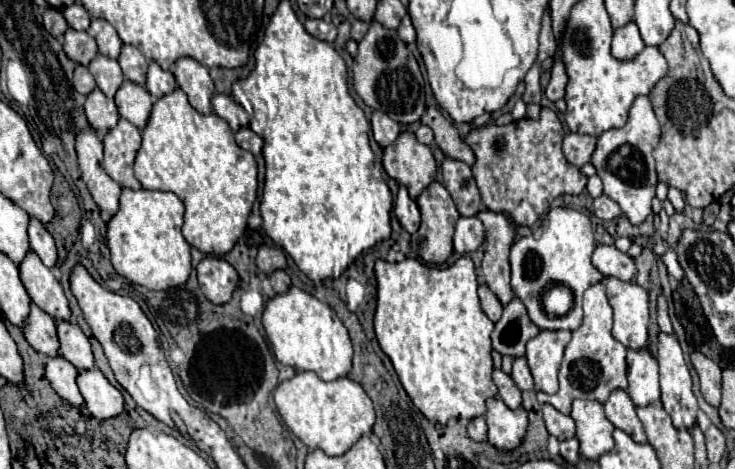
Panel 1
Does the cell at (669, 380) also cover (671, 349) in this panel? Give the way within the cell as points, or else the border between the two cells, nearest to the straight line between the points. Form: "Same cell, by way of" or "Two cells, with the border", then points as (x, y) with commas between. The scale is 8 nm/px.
Same cell, by way of (668, 365)

